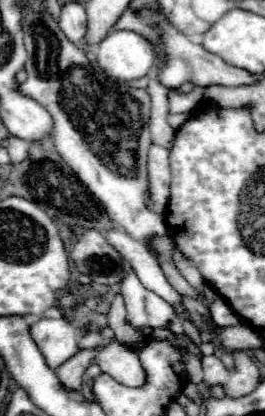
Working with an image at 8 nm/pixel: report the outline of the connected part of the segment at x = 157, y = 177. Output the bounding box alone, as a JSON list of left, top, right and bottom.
[148,144,170,214]

